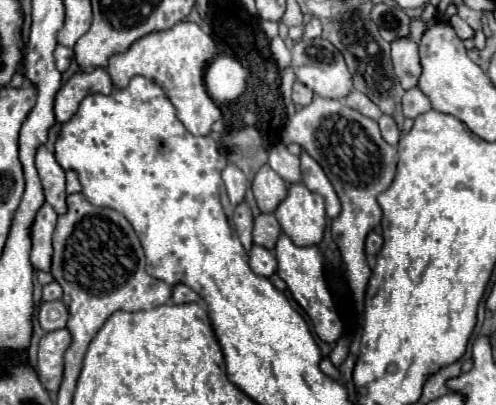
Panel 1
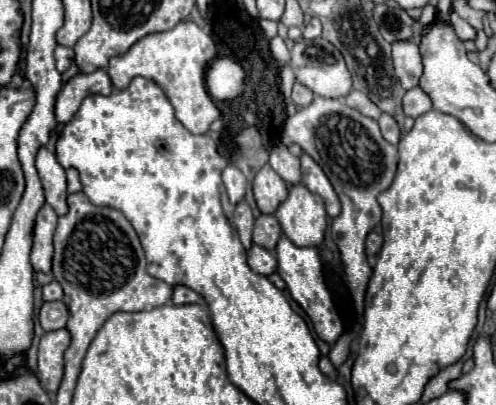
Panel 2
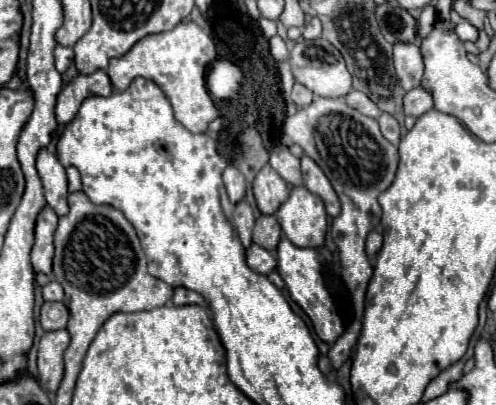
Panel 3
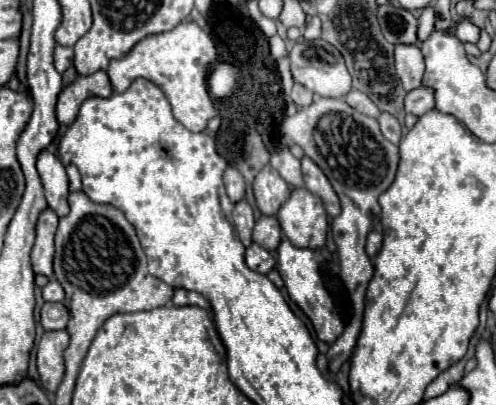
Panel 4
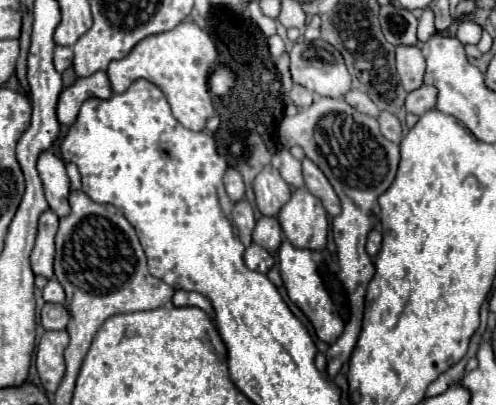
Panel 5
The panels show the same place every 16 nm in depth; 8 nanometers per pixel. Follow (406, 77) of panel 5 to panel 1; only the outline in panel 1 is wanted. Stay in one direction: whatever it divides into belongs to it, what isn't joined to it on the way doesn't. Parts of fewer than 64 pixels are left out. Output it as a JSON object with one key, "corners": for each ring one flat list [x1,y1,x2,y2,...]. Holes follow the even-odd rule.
{"corners":[[394,40,392,42,392,62,394,72,402,84,404,90,410,90,418,84,418,78,422,74,418,44,408,40]]}

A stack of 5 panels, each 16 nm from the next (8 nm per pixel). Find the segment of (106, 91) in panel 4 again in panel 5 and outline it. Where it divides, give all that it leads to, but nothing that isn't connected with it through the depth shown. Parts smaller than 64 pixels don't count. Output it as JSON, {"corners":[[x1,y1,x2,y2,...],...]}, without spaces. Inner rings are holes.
{"corners":[[96,72,88,78,78,78,70,88,64,88,58,98,58,122,64,126,72,126,80,112,80,106,88,98,108,100,112,96,112,88,106,72]]}

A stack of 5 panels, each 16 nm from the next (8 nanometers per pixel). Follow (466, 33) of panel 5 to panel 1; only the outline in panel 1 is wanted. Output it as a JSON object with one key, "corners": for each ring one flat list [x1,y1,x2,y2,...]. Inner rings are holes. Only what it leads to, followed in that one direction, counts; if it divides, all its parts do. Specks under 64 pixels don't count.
{"corners":[[454,14,454,16,450,18,450,24,452,24,452,28,456,30,458,38,474,38,474,30,472,30,458,14]]}

